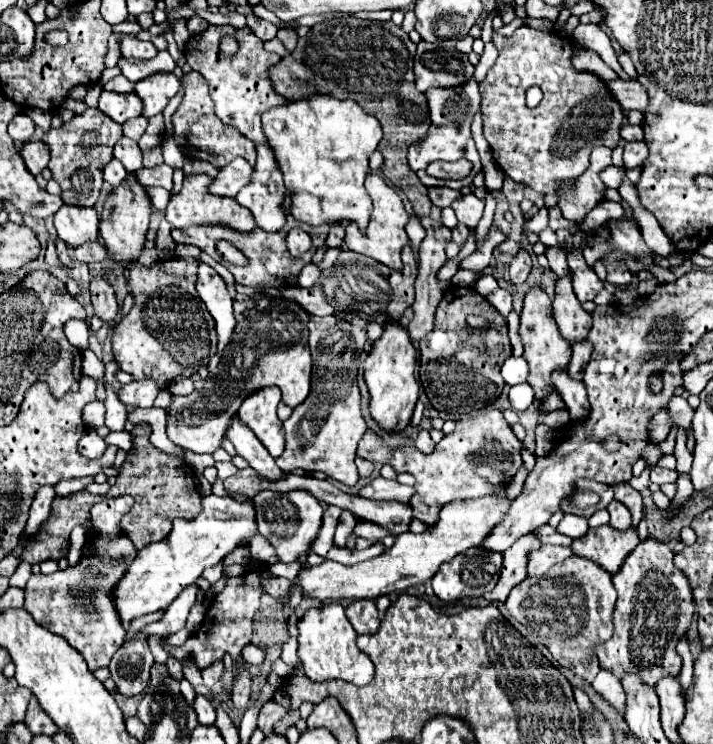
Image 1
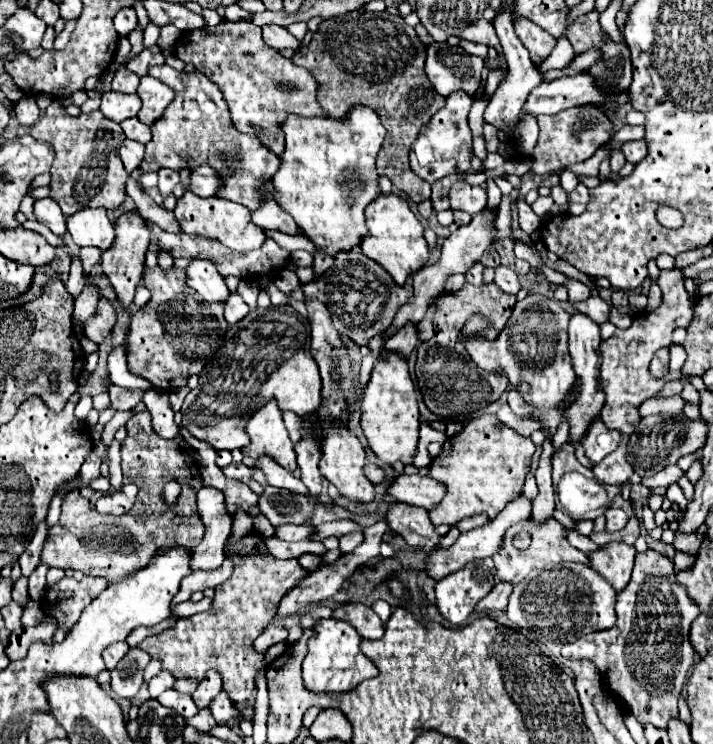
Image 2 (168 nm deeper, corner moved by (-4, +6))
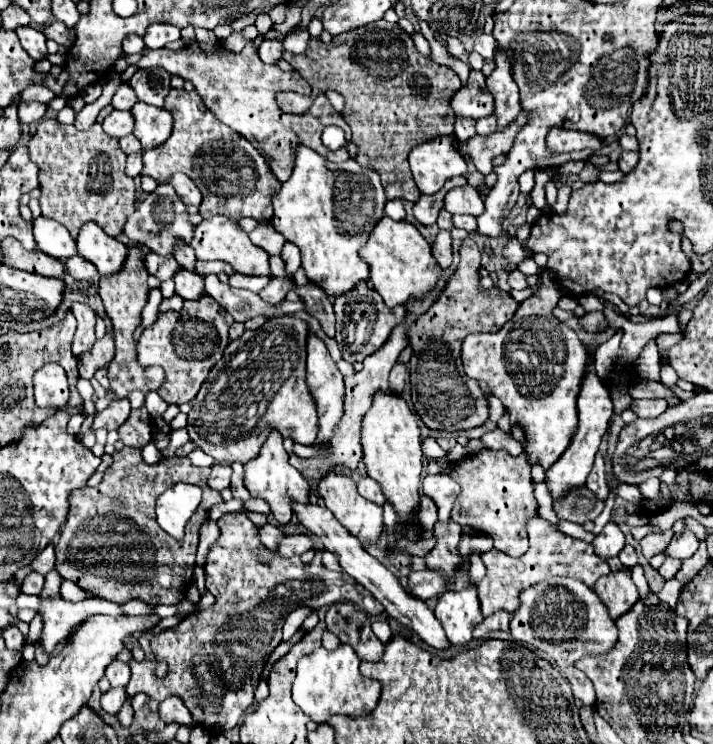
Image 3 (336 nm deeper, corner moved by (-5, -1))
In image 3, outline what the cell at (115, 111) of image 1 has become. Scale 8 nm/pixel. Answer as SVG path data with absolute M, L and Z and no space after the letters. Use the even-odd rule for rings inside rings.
M113 110L105 120L103 120L103 130L105 134L109 136L115 136L115 138L123 138L127 134L133 132L133 126L135 126L135 118L131 112L119 112L119 110Z

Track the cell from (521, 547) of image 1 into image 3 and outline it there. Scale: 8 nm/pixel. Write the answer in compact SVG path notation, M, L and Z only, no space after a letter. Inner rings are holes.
M499 610L499 612L493 612L491 616L487 616L477 630L507 630L509 628L509 618L511 614L507 610Z

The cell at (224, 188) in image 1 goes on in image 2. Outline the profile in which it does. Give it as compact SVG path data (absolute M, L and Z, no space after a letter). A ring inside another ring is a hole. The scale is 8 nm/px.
M200 165L190 171L190 191L198 197L212 197L220 185L222 179L208 165Z

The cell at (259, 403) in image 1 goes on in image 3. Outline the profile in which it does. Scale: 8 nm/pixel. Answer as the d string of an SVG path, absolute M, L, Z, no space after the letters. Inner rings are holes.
M271 430L271 434L267 436L265 444L259 450L259 454L245 464L245 486L251 496L265 498L269 502L271 512L275 514L279 524L287 524L291 520L291 514L293 514L291 504L289 504L291 498L295 498L297 502L309 502L307 500L309 484L303 478L303 474L289 464L289 456L283 448L283 438L277 430Z

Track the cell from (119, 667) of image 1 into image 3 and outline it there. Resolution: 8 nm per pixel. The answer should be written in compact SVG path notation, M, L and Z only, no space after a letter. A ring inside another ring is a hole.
M111 688L111 690L107 690L107 692L103 694L101 706L103 706L103 710L107 710L109 714L115 714L115 712L121 710L125 698L127 698L127 690L125 690L125 688Z

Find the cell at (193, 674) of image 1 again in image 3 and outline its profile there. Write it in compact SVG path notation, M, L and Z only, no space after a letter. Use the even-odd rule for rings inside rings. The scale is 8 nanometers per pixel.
M169 696L159 704L159 714L161 718L169 724L169 722L179 722L179 724L195 724L195 720L191 718L191 712L187 710L187 706L183 704L183 700L179 696Z

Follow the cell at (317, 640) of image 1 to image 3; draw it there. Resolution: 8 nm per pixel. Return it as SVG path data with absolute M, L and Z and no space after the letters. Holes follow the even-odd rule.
M339 644L335 650L317 648L309 656L303 656L297 664L297 676L293 682L295 704L311 716L313 722L321 724L329 714L365 716L377 704L381 696L381 682L365 678L359 672L359 656L349 644Z

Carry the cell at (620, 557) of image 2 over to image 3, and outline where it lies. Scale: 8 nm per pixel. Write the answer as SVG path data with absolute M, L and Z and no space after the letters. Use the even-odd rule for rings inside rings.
M627 566L599 578L593 590L599 594L599 598L609 608L609 614L613 620L625 614L637 602L637 596L639 596L637 586L631 580L631 568Z

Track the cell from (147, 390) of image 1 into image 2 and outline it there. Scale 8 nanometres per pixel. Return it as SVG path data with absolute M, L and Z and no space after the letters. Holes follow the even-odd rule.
M112 385L108 389L108 395L110 395L110 407L114 411L130 411L142 401L144 391L140 391L140 389L132 391L132 389L124 389L124 387Z

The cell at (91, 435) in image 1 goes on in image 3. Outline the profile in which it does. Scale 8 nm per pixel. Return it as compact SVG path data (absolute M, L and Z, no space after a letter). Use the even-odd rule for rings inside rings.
M49 544L45 550L41 550L37 556L35 556L35 560L29 564L29 568L34 570L35 572L39 572L39 574L47 574L47 572L51 572L53 570L53 566L55 566L55 552L53 552L53 544Z

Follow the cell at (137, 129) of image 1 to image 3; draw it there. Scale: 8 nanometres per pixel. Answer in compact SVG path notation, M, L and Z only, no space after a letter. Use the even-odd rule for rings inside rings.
M135 134L123 136L123 138L119 140L119 146L121 146L121 150L123 150L125 154L133 154L133 152L141 152L141 150L143 150L143 146L141 146L141 142L139 142L139 138L137 138Z

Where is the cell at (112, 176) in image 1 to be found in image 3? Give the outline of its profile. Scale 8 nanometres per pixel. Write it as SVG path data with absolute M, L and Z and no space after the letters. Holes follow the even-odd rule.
M179 240L177 246L173 246L173 256L175 256L175 260L179 262L181 268L185 268L185 270L195 270L197 258L195 258L195 252L193 252L193 248L191 248L189 244L185 244L185 242Z

